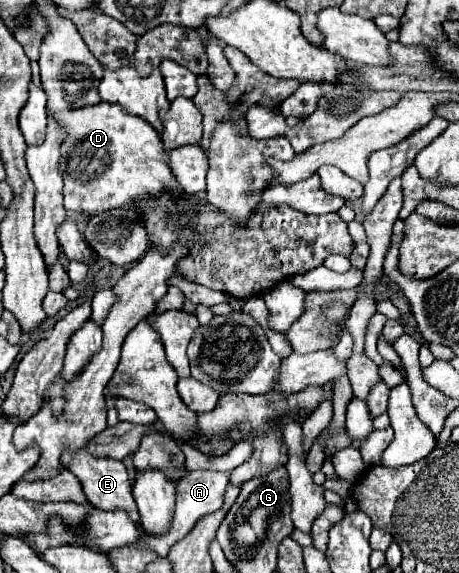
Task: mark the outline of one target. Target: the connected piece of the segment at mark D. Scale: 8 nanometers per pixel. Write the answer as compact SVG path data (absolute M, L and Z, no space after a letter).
M99 102L79 110L57 112L53 118L65 130L59 168L65 180L63 198L69 212L95 216L133 200L161 196L163 188L177 190L159 134L145 120L125 114L119 104Z

